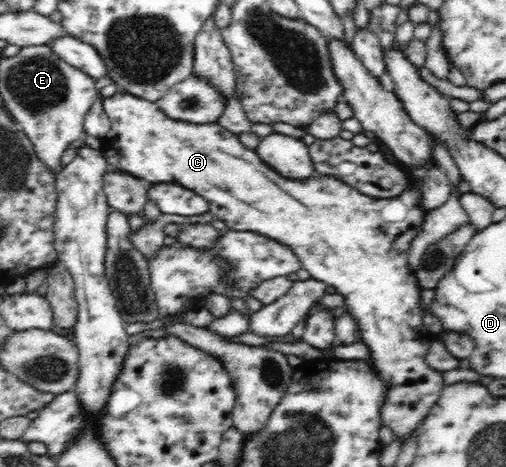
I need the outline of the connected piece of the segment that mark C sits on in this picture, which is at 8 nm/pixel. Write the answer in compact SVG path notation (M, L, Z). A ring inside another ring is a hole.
M119 90L113 96L104 98L102 107L111 122L109 131L101 139L101 152L110 168L152 185L175 183L204 196L210 202L209 212L214 215L214 220L224 222L227 230L257 232L285 244L298 257L301 268L308 270L311 279L334 287L336 293L342 295L343 305L358 323L360 340L369 348L368 362L386 383L386 396L380 408L383 426L391 428L394 438L404 438L404 441L418 432L445 386L442 374L430 368L425 361L436 334L424 326L420 298L422 289L407 264L411 242L425 218L421 208L422 181L411 178L409 186L400 196L378 199L366 196L334 177L288 180L284 176L276 176L268 164L260 164L260 156L256 156L252 148L242 148L234 133L217 122L192 124L172 120L155 102Z

